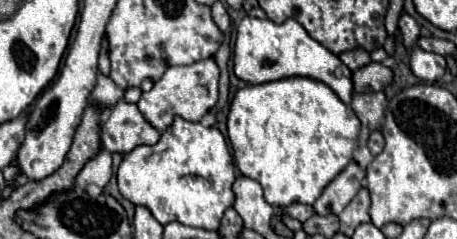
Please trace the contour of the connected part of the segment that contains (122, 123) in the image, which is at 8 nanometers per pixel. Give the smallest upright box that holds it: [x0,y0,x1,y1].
[102,100,160,154]

